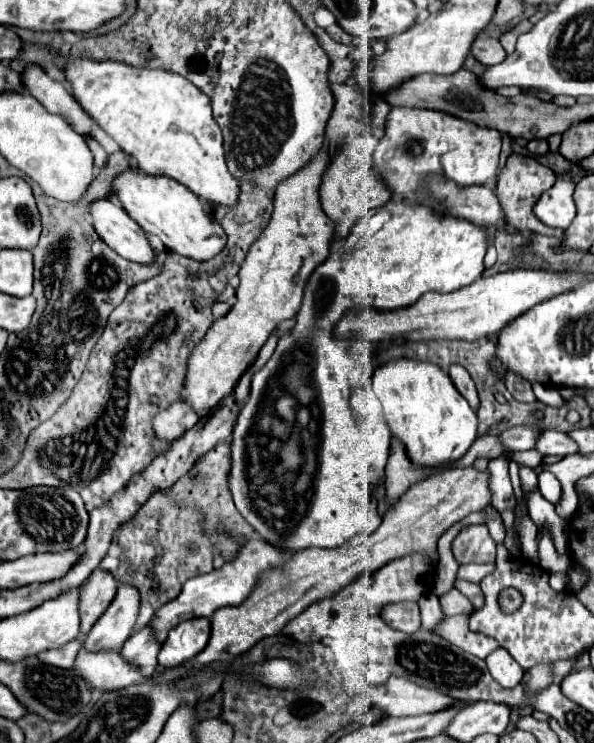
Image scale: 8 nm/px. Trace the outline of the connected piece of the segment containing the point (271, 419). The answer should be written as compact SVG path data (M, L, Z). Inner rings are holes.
M393 197L387 205L385 205L385 209L391 213L391 219L369 239L369 241L365 241L365 243L361 243L359 241L359 237L349 237L349 239L345 239L343 243L341 243L341 247L337 249L337 251L333 251L331 255L329 255L329 259L325 261L325 263L321 263L313 273L311 273L311 277L307 279L307 285L305 285L305 293L303 293L303 303L301 303L301 309L297 311L297 315L295 315L295 327L283 337L283 339L279 339L279 343L277 343L277 349L275 349L275 353L271 355L271 359L253 375L253 379L251 379L251 393L249 393L249 397L247 397L247 401L245 401L245 405L243 405L243 409L241 409L241 413L239 413L239 417L237 417L237 423L235 423L235 429L233 429L233 435L231 435L231 471L229 471L229 489L231 489L231 493L233 493L233 501L235 501L235 507L239 509L239 513L243 515L243 519L255 529L255 533L257 535L261 535L261 539L263 541L267 541L269 545L275 545L275 547L279 547L279 549L283 549L283 551L289 551L289 553L295 553L295 551L299 551L299 549L307 549L307 547L339 547L339 545L343 545L343 543L347 543L349 539L353 539L353 537L357 537L357 535L369 535L369 533L373 533L379 525L381 525L381 515L377 513L377 499L371 495L371 489L375 487L375 485L381 485L381 483L385 483L385 465L387 465L387 457L389 457L389 450L391 447L391 438L392 435L390 430L387 429L387 424L382 415L382 407L379 399L375 397L375 392L373 391L373 373L374 371L370 371L370 361L373 359L373 355L377 355L379 351L383 351L383 349L387 349L389 345L403 345L405 341L383 341L383 343L373 343L373 341L367 341L367 339L335 339L333 337L333 329L335 329L335 325L343 319L343 315L345 313L349 313L349 311L353 311L353 309L359 309L359 307L373 307L373 309L379 309L379 311L395 311L395 309L401 309L401 307L409 307L409 305L413 305L423 293L427 293L427 291L437 291L437 293L451 293L451 291L457 291L457 289L461 289L461 287L465 287L465 285L471 285L475 279L479 279L481 277L481 273L485 271L485 267L483 267L483 257L485 257L485 251L487 251L487 235L485 235L485 229L483 227L477 227L477 225L471 225L471 221L463 221L463 219L457 219L457 217L437 217L429 207L425 207L425 205L409 205L409 203L403 203L399 197ZM391 263L397 263L397 269L391 269Z

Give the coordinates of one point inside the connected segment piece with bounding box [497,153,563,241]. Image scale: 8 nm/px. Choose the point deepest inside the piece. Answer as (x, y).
(521, 182)

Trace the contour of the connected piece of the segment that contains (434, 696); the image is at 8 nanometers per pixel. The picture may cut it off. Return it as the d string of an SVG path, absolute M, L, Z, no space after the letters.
M391 677L389 689L387 685L379 685L365 687L359 693L369 697L375 707L393 717L439 713L459 705L457 699L447 697L445 693L439 693L435 689L423 689L411 681L403 681L403 677Z

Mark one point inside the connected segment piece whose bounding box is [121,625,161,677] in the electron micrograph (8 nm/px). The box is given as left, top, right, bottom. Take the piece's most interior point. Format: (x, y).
(141, 649)

